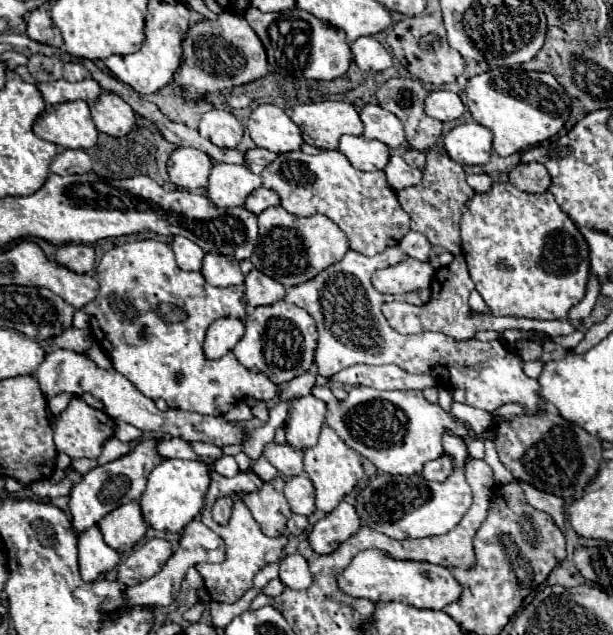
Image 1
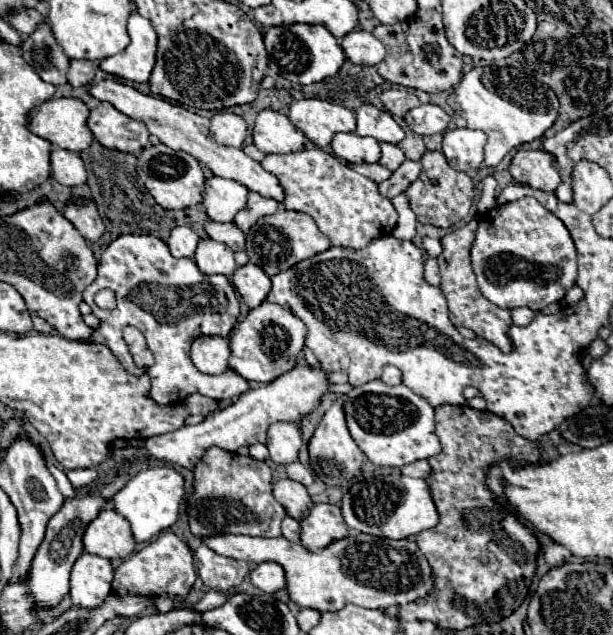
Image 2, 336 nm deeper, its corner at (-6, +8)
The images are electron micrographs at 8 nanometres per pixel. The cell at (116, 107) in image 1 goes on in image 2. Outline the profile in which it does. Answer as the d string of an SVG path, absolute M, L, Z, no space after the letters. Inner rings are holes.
M98 102L90 110L86 124L94 138L110 150L136 154L150 144L146 124L118 112L110 102Z

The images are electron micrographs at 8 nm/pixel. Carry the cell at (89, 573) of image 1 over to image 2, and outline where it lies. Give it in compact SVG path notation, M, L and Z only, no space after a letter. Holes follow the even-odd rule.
M82 554L70 578L70 600L78 608L98 608L110 594L112 584L112 562L100 556Z

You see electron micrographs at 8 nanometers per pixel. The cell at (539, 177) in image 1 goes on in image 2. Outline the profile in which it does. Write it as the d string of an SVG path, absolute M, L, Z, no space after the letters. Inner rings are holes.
M518 150L510 164L510 174L518 184L554 192L560 184L556 158L544 150Z

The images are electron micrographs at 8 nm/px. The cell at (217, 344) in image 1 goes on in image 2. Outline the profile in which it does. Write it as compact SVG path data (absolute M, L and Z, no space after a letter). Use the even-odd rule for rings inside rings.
M200 336L192 344L190 358L200 372L210 376L222 374L224 370L228 370L228 358L230 358L228 340L220 336Z

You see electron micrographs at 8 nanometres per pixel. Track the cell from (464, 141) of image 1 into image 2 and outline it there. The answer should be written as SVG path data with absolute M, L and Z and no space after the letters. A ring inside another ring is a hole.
M468 128L446 130L442 140L442 152L448 164L460 172L474 172L484 162L486 134Z

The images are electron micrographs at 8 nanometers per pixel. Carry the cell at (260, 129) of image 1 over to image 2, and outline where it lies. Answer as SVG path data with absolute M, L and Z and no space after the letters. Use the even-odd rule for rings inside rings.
M262 110L254 124L254 146L264 154L288 154L304 148L304 132L300 132L288 116L276 110Z

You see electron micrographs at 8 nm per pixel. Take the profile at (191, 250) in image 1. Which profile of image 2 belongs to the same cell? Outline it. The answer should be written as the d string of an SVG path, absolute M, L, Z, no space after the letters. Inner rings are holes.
M176 226L170 232L170 238L166 244L174 258L192 258L196 252L198 240L200 240L198 234L190 226Z

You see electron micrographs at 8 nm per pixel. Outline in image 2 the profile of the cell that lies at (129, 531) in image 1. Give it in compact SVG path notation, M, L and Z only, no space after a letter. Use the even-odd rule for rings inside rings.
M108 506L102 508L102 512L86 526L82 544L84 552L108 560L124 560L136 548L130 524Z

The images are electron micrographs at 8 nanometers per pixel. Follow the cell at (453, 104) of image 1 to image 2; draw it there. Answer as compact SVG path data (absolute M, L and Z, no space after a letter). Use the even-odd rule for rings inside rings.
M420 104L416 108L412 108L408 114L406 114L406 124L408 128L418 134L418 136L428 136L428 134L438 134L438 132L444 132L448 122L450 122L450 116L440 108L440 106L434 106L434 104Z

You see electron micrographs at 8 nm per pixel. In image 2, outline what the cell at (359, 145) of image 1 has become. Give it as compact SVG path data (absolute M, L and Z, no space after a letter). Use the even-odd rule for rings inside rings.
M354 132L336 134L330 142L336 158L352 164L374 164L380 160L380 144L374 138L362 138Z

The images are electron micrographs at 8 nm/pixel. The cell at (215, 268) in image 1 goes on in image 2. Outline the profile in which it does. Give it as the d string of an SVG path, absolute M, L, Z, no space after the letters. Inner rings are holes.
M204 238L198 242L194 260L204 274L230 276L238 268L234 262L234 252L226 244L218 244L216 240L210 240L210 238Z

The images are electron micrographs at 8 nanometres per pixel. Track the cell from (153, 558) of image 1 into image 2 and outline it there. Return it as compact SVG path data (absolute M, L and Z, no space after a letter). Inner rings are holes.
M162 532L142 550L130 554L116 570L112 590L116 596L188 596L196 580L192 552L174 532Z

